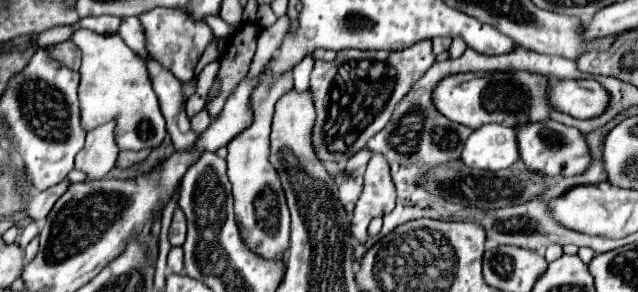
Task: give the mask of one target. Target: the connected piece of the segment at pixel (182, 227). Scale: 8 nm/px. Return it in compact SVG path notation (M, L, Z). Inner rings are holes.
M180 208L174 210L174 218L172 218L172 224L170 224L170 244L172 246L182 246L184 244L184 238L186 238L186 218L184 218L184 212Z

